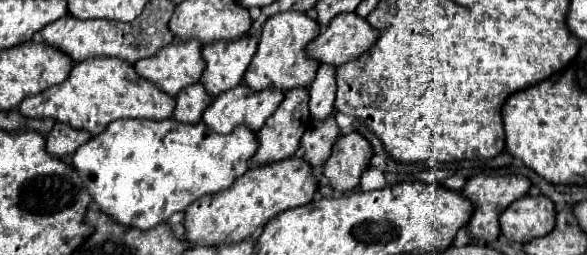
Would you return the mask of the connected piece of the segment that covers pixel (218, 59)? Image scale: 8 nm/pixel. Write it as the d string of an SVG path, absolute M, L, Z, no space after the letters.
M246 36L240 40L214 42L204 46L202 56L206 68L202 72L200 82L212 96L226 92L238 86L244 78L244 72L256 52L258 36Z

